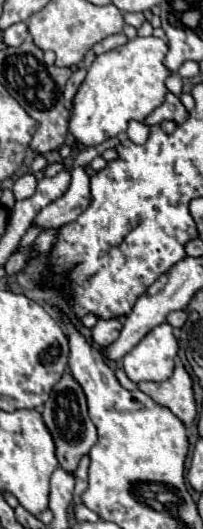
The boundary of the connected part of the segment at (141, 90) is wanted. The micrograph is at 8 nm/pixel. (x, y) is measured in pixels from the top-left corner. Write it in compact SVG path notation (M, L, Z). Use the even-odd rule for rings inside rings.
M137 36L125 46L97 56L73 100L69 132L75 140L83 146L97 146L107 138L125 132L129 120L143 122L157 106L161 106L167 94L165 80L171 74L163 64L165 54L165 40L155 36Z

